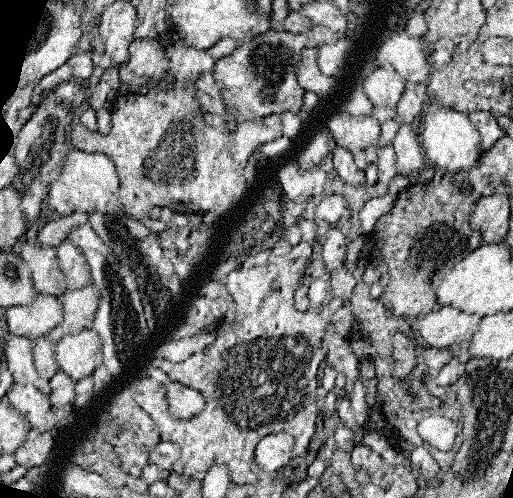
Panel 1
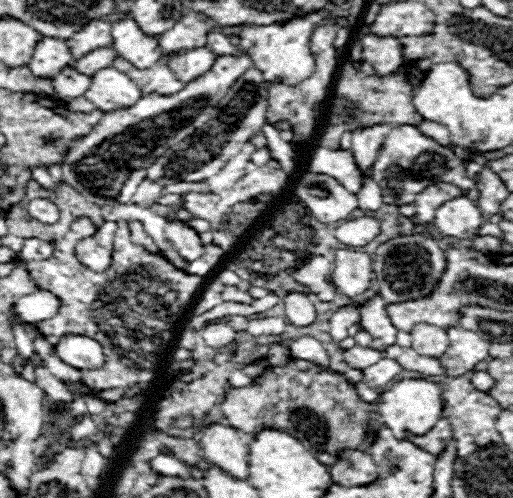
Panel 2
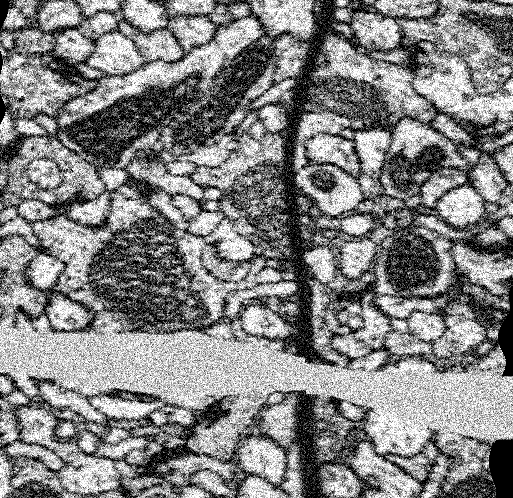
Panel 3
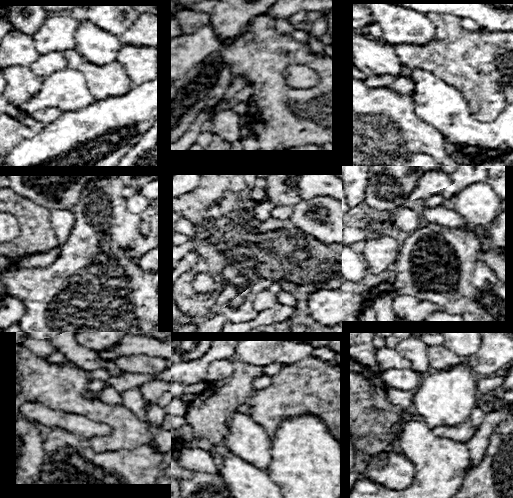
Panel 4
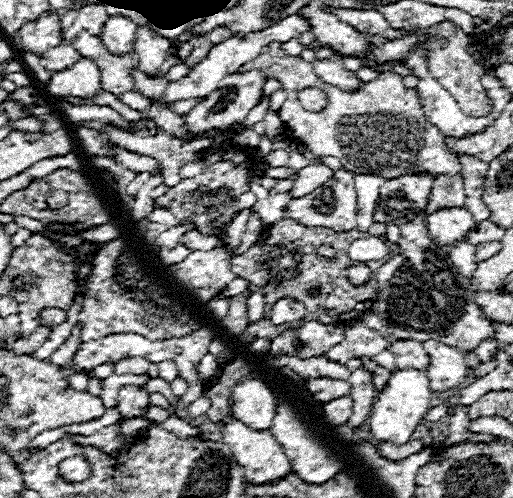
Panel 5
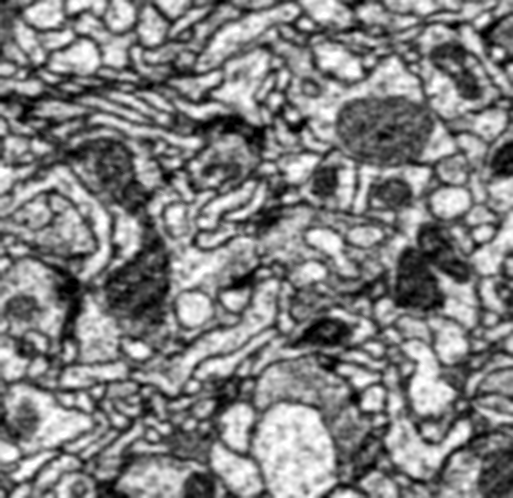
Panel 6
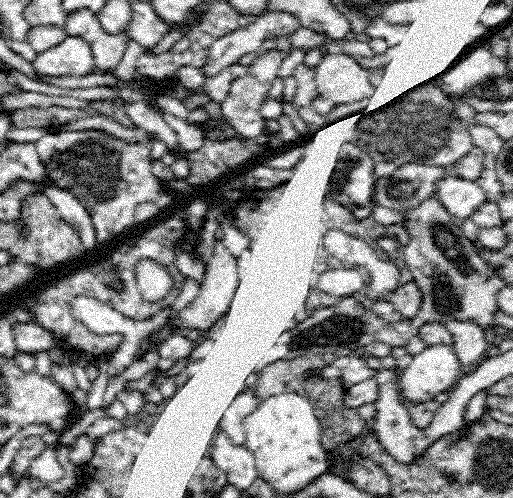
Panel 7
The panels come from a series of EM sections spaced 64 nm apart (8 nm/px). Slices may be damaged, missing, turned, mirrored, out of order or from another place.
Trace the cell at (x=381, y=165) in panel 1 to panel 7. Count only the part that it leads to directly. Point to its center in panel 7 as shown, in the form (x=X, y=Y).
(x=352, y=369)

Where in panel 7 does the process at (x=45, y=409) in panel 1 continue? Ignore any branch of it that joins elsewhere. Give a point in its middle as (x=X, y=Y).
(x=46, y=11)

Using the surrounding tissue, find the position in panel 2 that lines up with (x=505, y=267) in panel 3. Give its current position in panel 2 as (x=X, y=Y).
(x=501, y=275)

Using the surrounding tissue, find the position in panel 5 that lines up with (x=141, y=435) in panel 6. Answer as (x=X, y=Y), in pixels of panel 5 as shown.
(x=151, y=412)

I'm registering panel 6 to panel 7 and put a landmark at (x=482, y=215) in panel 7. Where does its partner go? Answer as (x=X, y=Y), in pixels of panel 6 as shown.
(x=465, y=214)

